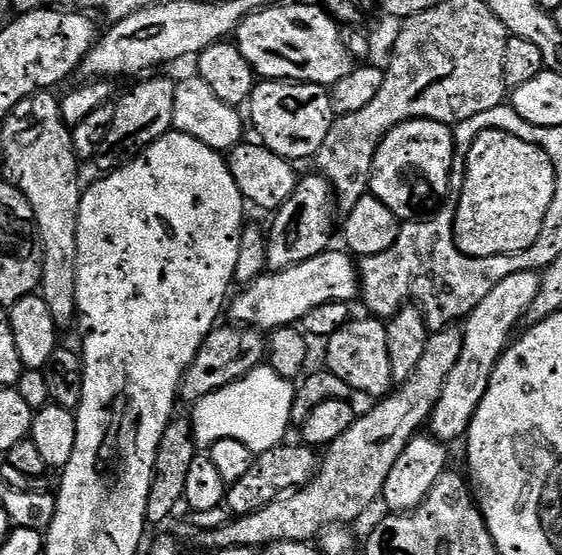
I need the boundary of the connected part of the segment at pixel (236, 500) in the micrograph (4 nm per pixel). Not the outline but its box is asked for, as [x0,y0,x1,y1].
[224,441,319,516]

